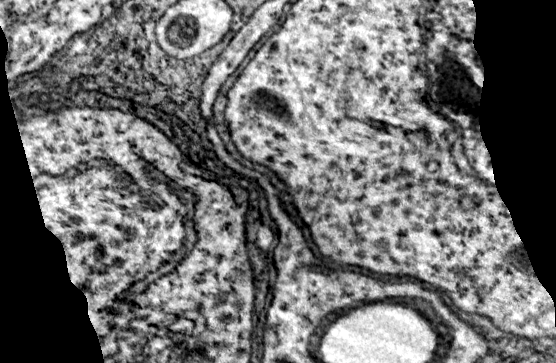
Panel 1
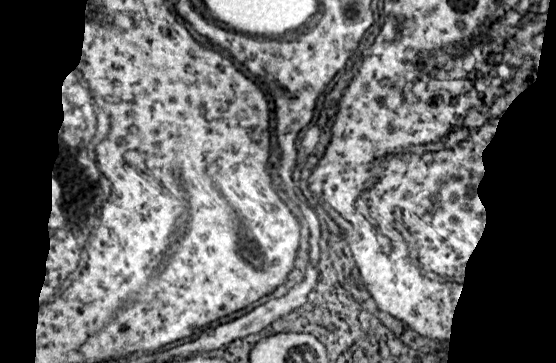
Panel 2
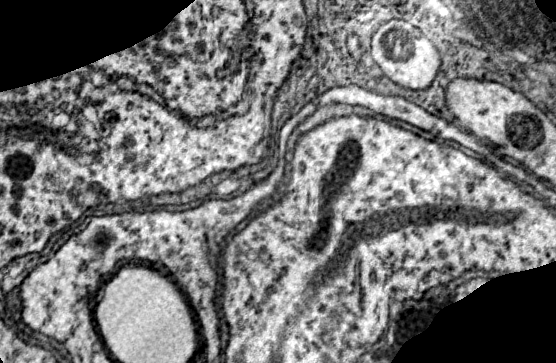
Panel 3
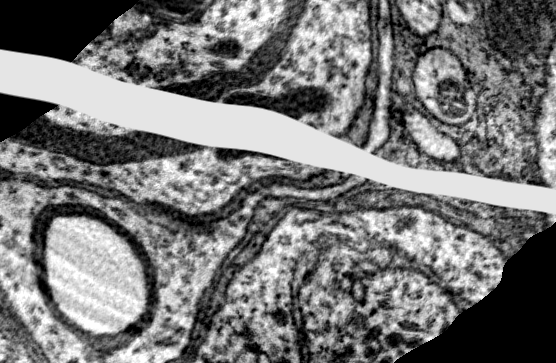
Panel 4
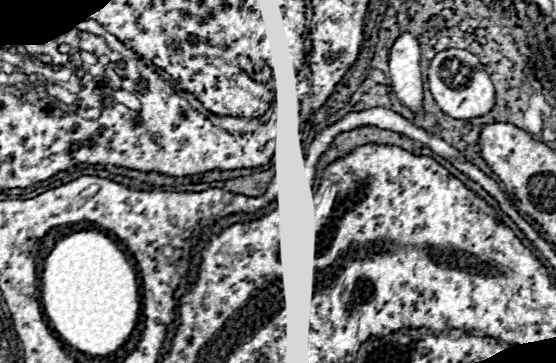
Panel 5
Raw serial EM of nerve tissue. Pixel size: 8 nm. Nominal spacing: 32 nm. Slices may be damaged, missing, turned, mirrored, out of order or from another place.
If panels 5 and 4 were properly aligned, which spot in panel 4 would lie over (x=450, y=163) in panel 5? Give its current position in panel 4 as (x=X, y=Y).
(x=378, y=34)

